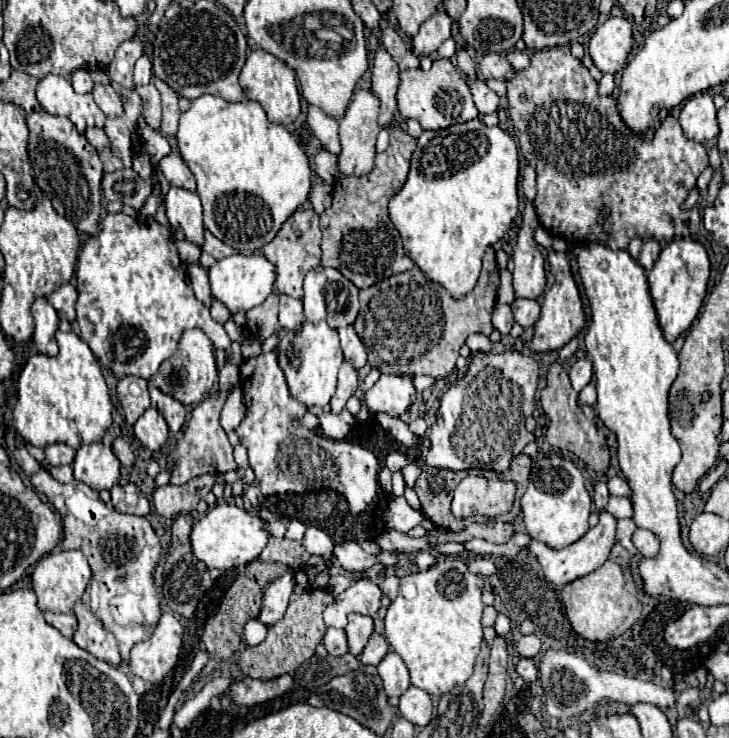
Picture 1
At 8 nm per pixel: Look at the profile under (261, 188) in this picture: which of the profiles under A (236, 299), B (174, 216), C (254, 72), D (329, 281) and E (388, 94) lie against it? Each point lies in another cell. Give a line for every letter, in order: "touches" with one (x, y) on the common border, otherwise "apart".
A: touches (249, 253)
B: touches (202, 210)
C: touches (266, 114)
D: apart
E: apart

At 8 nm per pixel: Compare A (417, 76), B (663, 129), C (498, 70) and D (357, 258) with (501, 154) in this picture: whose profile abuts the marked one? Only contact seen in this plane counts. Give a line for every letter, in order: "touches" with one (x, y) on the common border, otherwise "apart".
A: touches (451, 125)
B: touches (516, 142)
C: apart
D: touches (387, 208)

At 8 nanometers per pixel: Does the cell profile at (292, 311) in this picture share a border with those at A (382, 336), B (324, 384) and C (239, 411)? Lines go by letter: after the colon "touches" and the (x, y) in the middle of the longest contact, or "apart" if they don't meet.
A: apart
B: touches (292, 330)
C: apart

